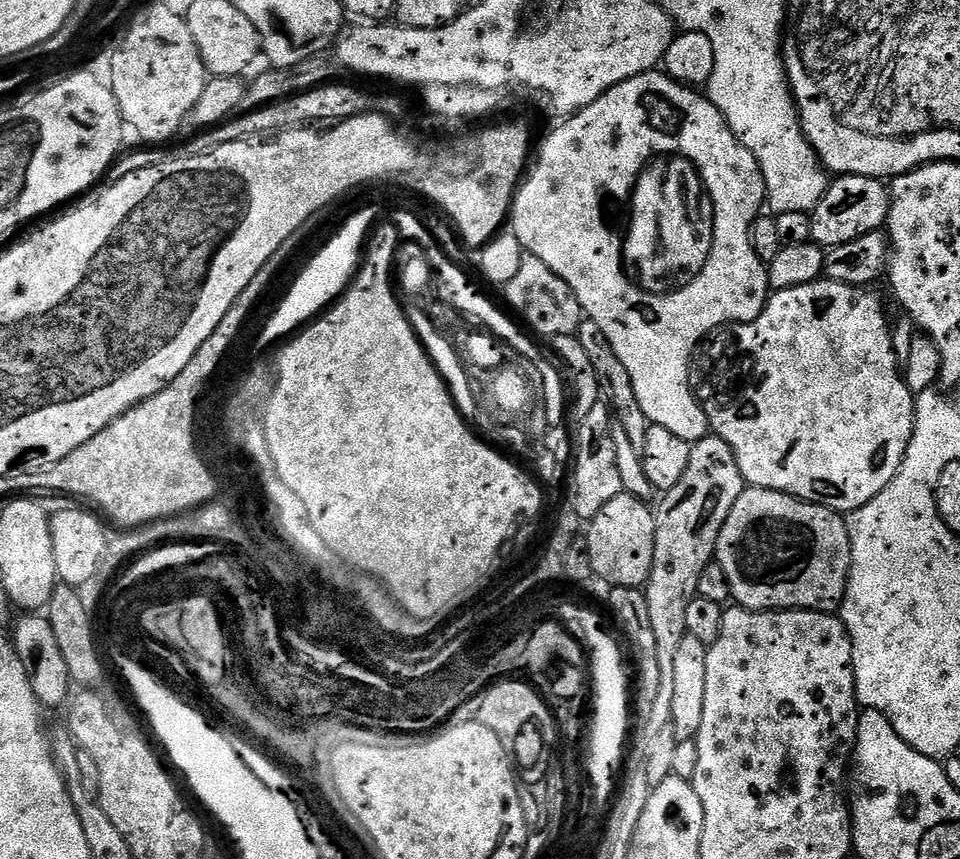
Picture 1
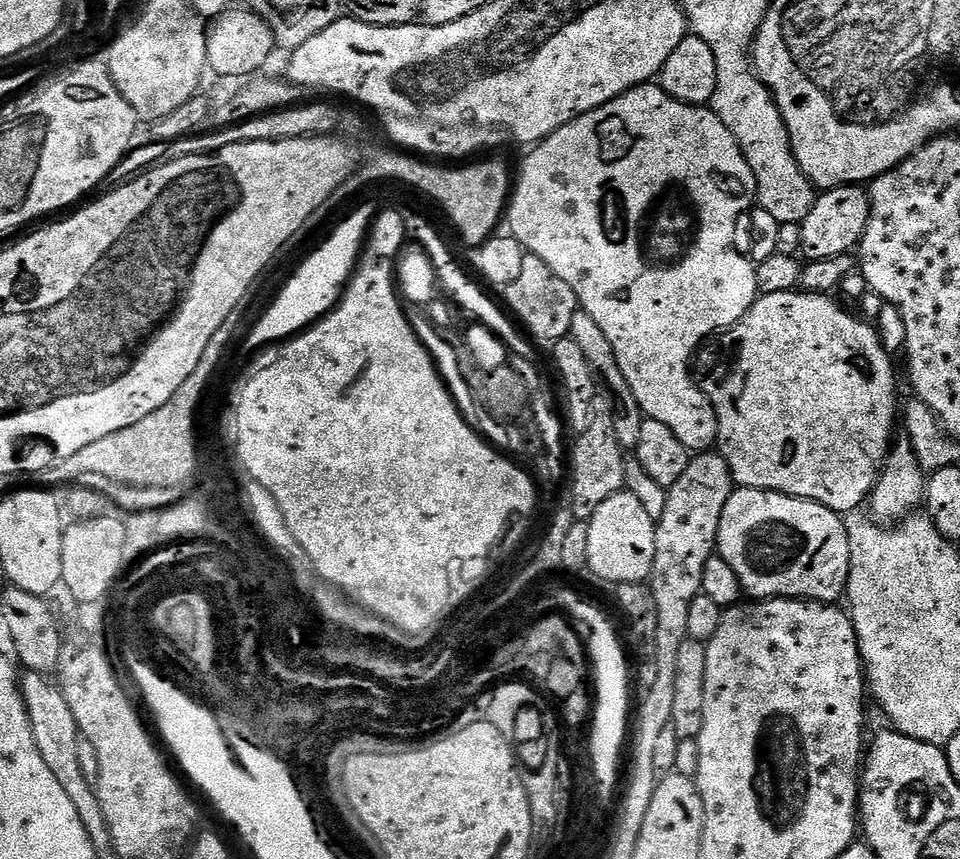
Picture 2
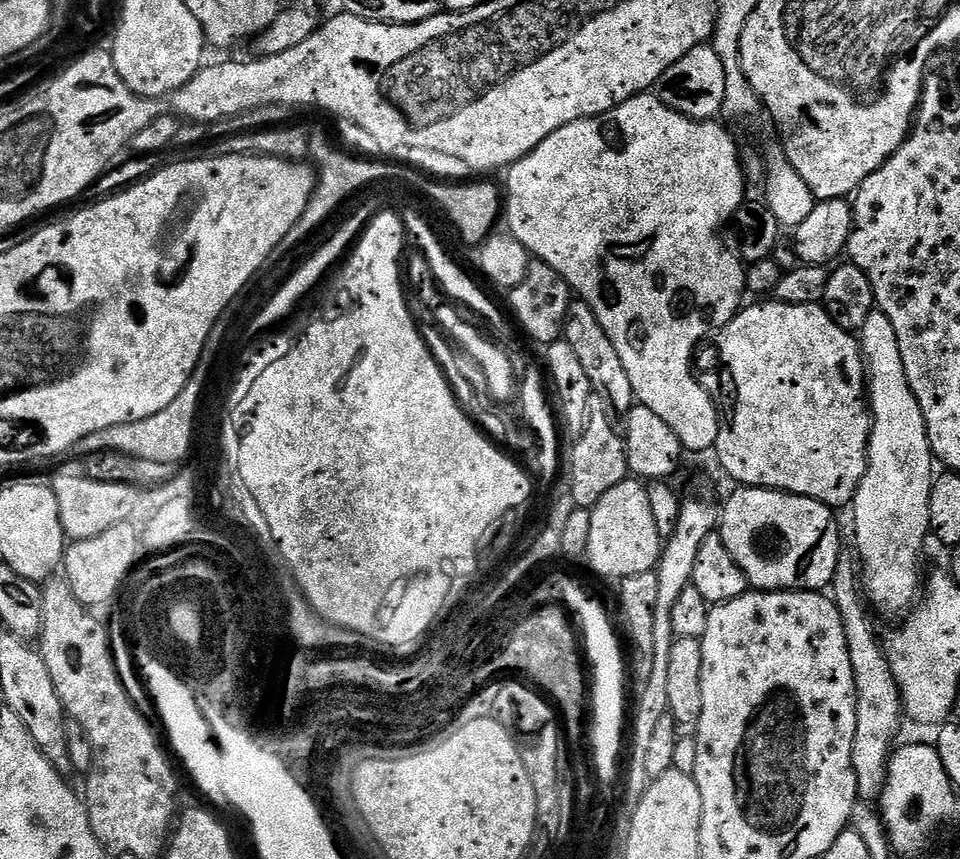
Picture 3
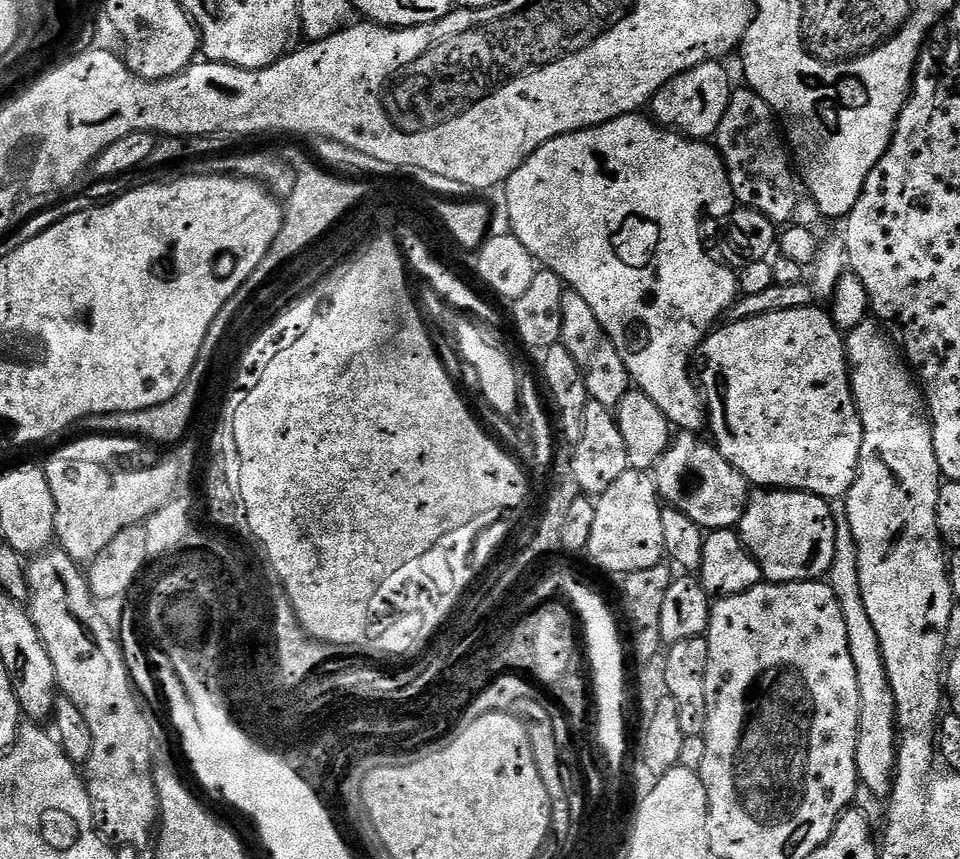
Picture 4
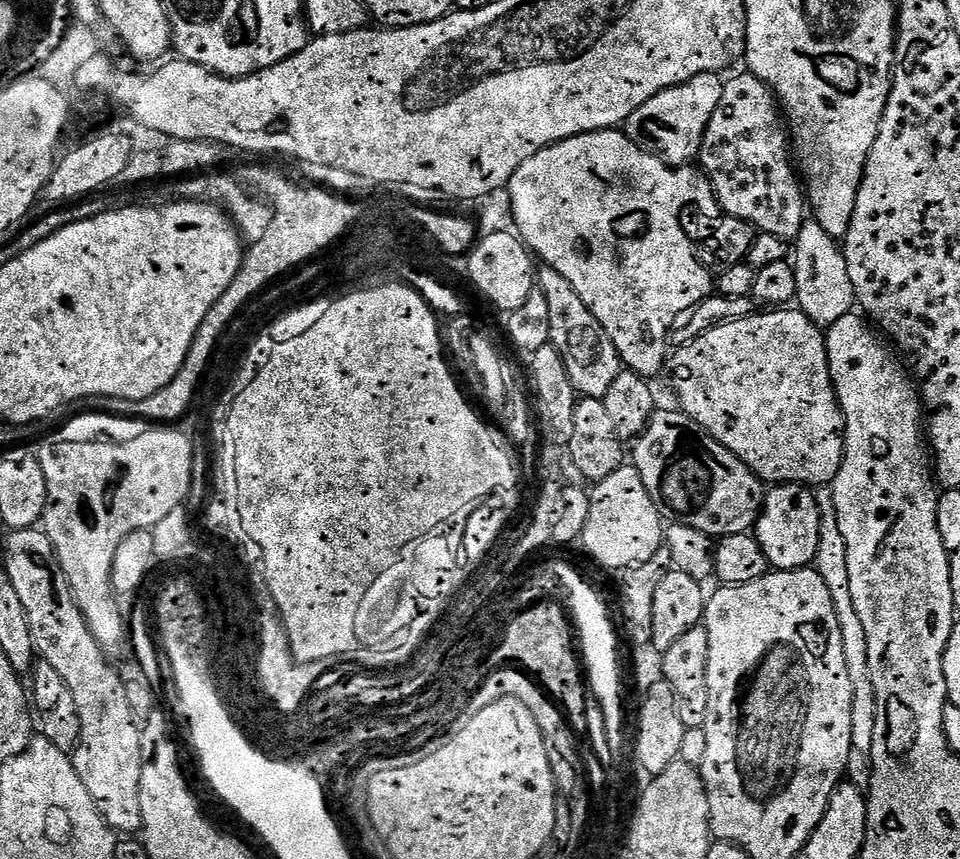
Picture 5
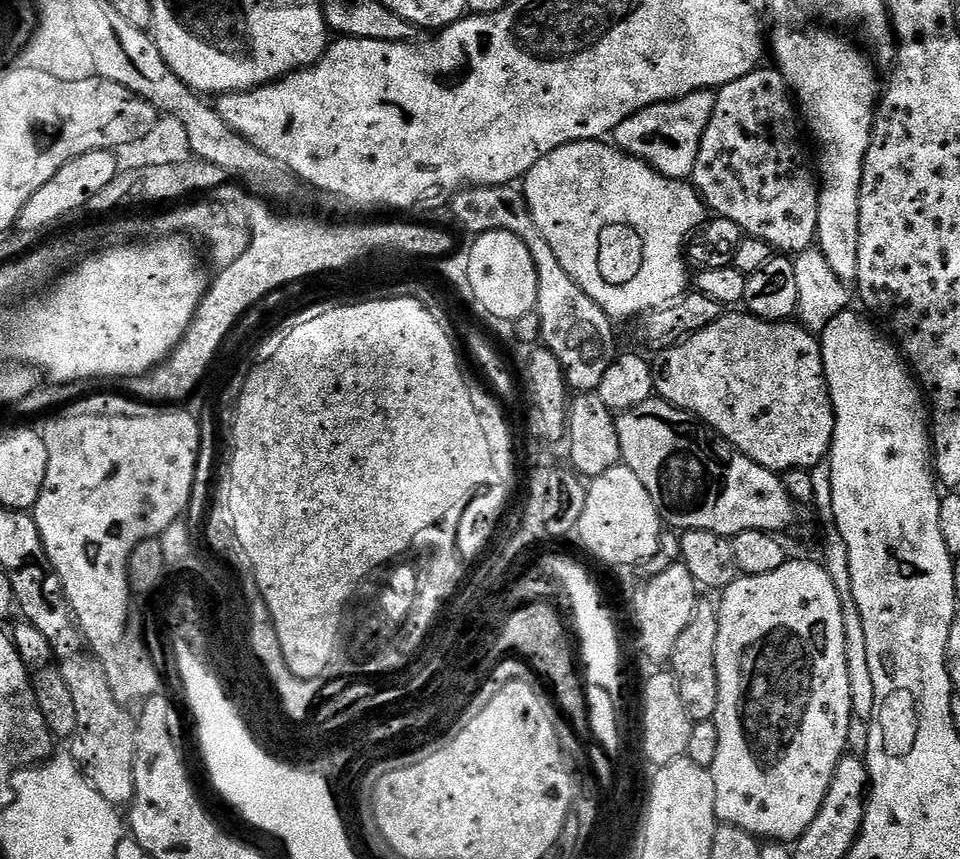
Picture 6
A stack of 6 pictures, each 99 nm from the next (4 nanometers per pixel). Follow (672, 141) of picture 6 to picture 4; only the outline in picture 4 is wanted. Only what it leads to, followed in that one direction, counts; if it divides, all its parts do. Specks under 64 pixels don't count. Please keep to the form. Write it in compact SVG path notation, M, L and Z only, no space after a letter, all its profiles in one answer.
M707 60L706 63L694 66L681 76L675 76L670 82L666 82L666 86L662 86L662 90L658 90L652 97L651 119L694 140L707 141L715 137L718 122L722 120L722 114L726 112L726 106L734 91L734 84L728 81L728 72L722 65L723 63L715 60Z

